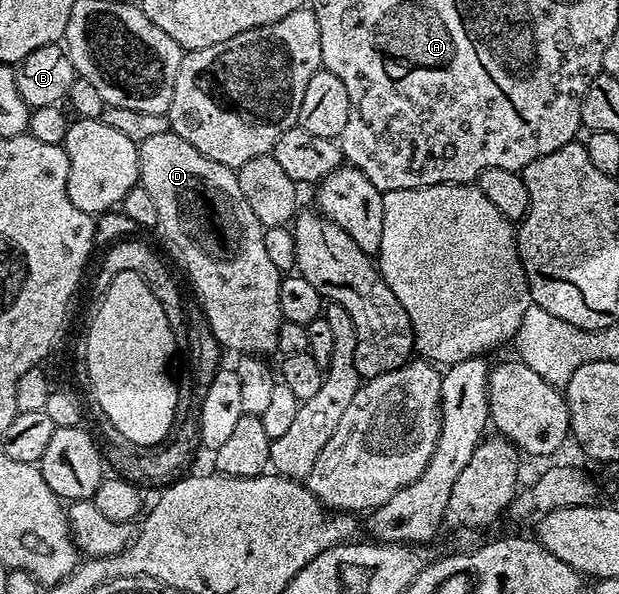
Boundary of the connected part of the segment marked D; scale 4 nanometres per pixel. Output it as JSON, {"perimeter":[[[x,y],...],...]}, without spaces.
{"perimeter":[[[169,130],[138,144],[138,177],[156,205],[157,230],[162,231],[171,253],[186,270],[198,294],[195,295],[197,302],[202,304],[202,311],[219,344],[227,352],[242,351],[238,353],[246,357],[266,357],[269,351],[277,352],[278,330],[284,322],[280,313],[283,276],[264,250],[262,222],[252,213],[252,205],[244,201],[237,170],[220,165],[220,161],[212,161],[212,157],[204,157],[200,149],[192,149],[184,137]]]}

